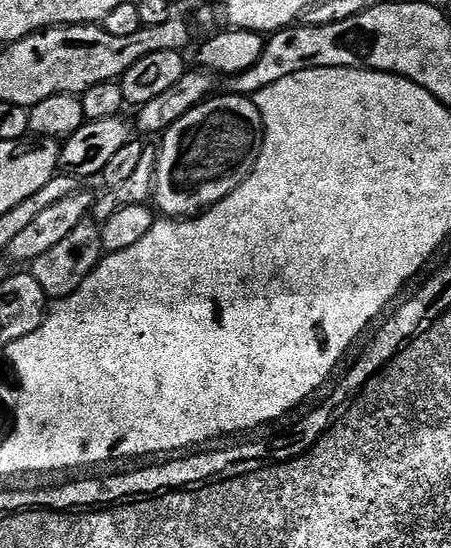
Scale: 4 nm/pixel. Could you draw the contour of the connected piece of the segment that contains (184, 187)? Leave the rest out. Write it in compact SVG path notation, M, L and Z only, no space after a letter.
M220 94L192 108L161 135L152 197L159 215L179 220L196 218L227 198L252 172L262 147L258 105L250 96Z

